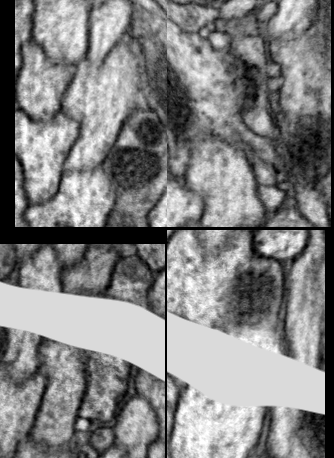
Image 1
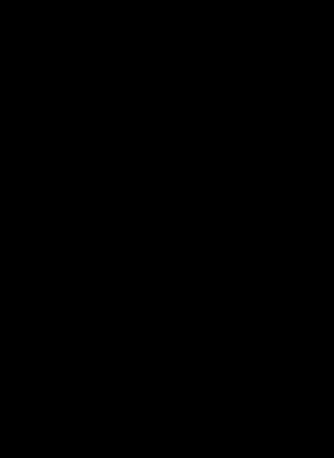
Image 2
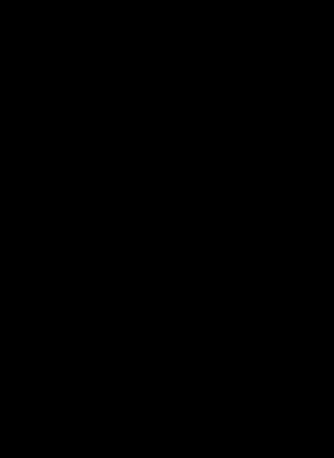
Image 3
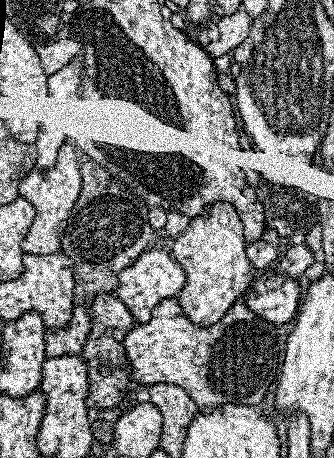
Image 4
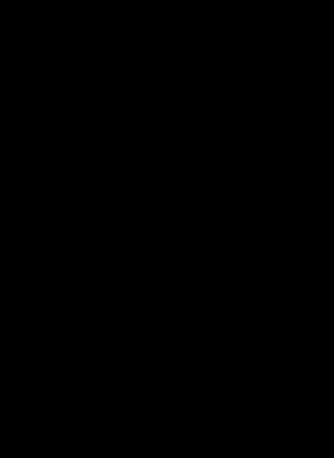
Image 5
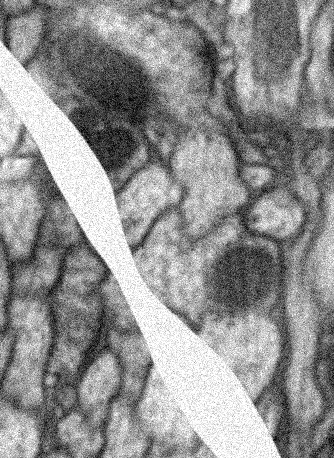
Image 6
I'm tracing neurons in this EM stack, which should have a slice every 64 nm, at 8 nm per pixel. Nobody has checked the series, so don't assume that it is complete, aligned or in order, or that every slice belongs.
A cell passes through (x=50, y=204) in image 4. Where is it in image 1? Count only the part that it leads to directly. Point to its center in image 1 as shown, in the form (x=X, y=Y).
(x=104, y=99)

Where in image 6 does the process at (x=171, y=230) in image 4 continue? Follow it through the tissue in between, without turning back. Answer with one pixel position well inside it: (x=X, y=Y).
(x=167, y=143)

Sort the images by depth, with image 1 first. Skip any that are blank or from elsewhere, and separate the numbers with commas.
1, 6, 4

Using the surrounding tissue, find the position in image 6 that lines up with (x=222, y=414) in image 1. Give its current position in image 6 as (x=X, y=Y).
(x=244, y=335)

